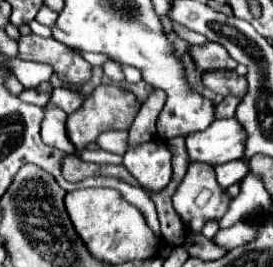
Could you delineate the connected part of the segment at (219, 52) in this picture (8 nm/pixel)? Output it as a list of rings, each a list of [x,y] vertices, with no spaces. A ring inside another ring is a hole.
[[[207,43],[203,47],[191,47],[193,59],[197,61],[201,71],[207,69],[235,69],[237,61],[231,59],[231,55],[221,47],[219,43]]]

